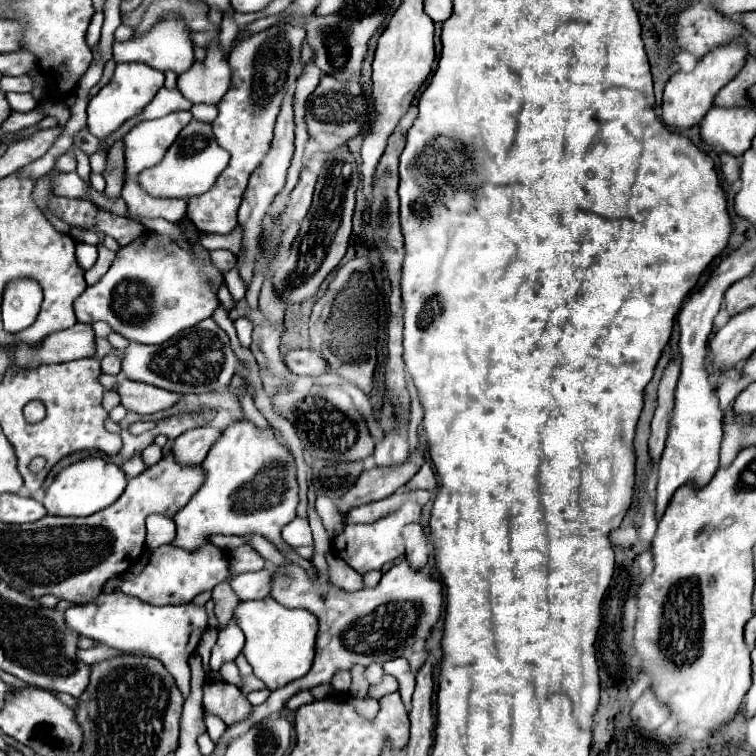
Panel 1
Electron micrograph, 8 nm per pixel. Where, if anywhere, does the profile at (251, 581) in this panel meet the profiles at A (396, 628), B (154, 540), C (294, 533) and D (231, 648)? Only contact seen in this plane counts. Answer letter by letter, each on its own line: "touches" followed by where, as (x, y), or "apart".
A: touches (269, 581)
B: apart
C: apart
D: apart

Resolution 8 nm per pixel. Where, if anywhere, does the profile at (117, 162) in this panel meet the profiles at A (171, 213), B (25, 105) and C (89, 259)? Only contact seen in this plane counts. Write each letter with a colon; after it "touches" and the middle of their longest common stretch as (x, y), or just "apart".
A: touches (122, 187)
B: apart
C: apart

